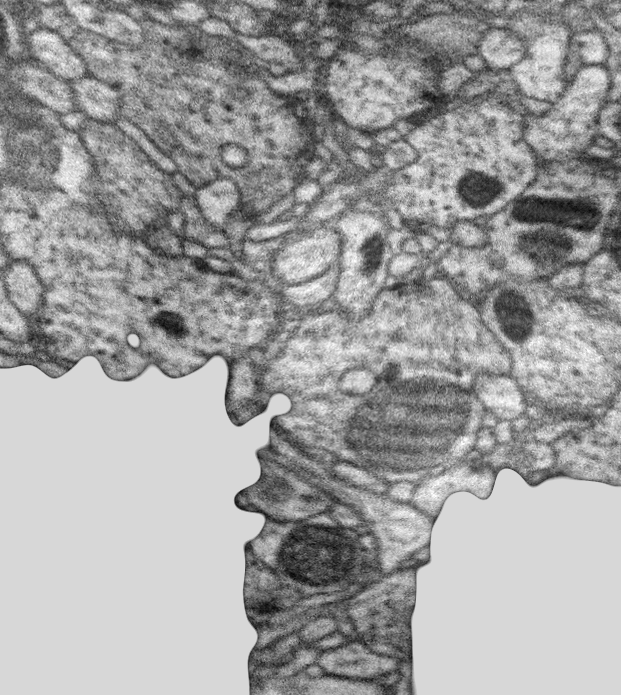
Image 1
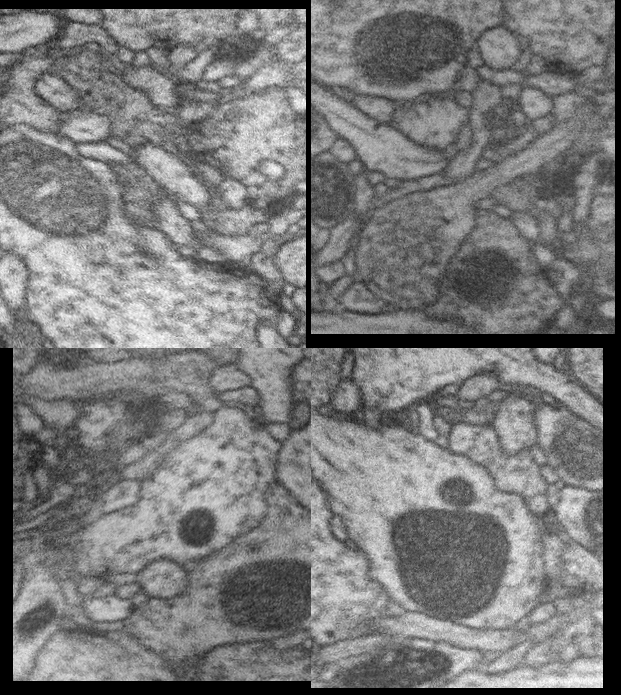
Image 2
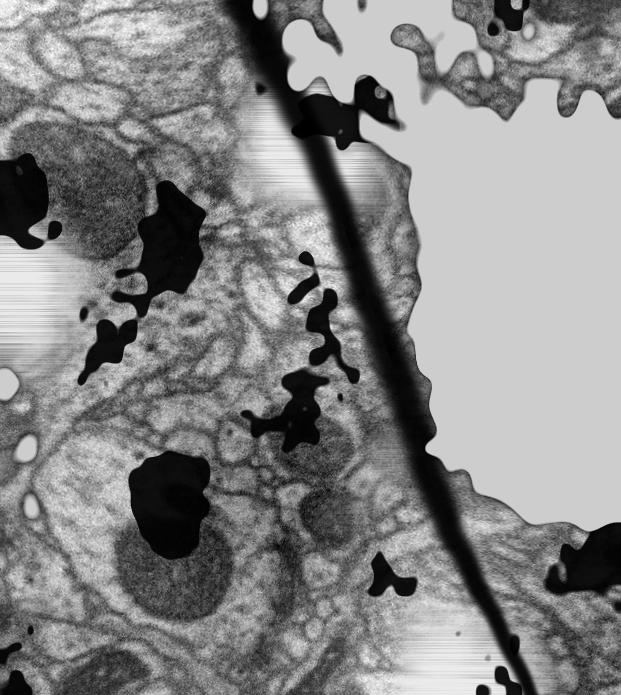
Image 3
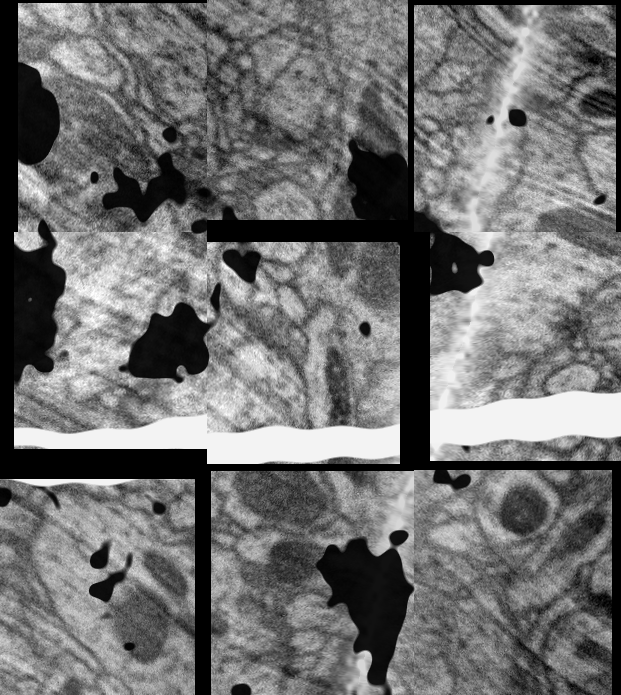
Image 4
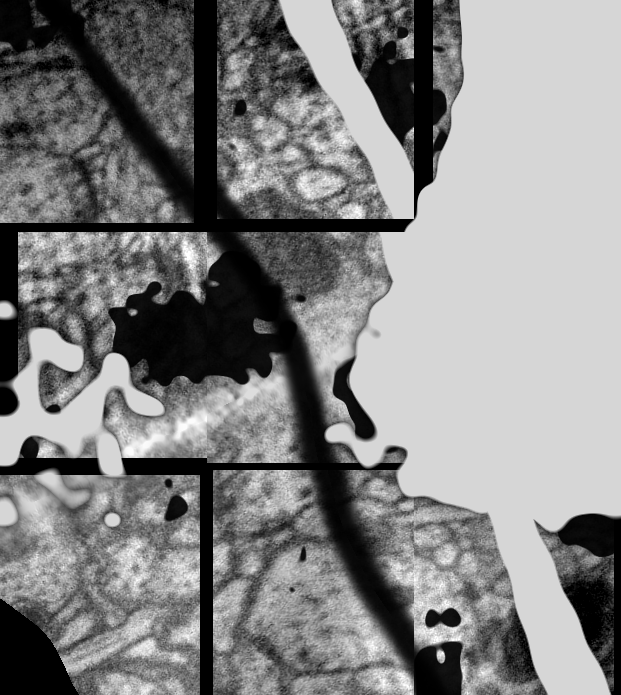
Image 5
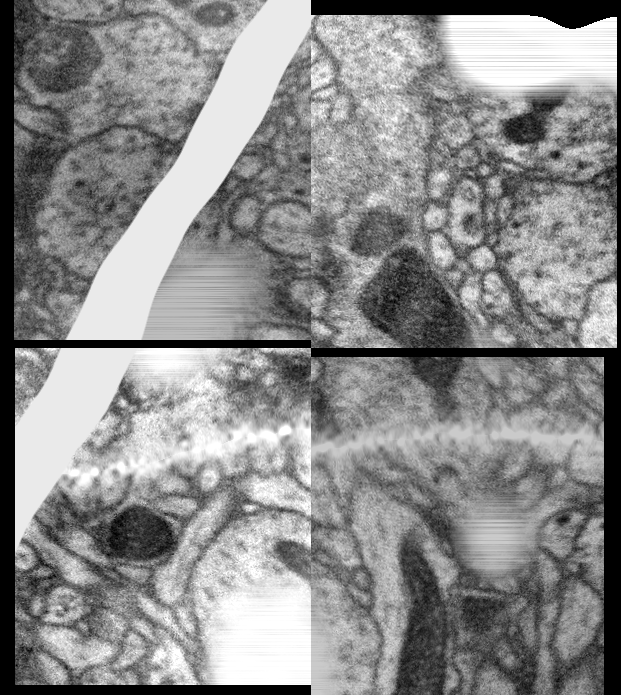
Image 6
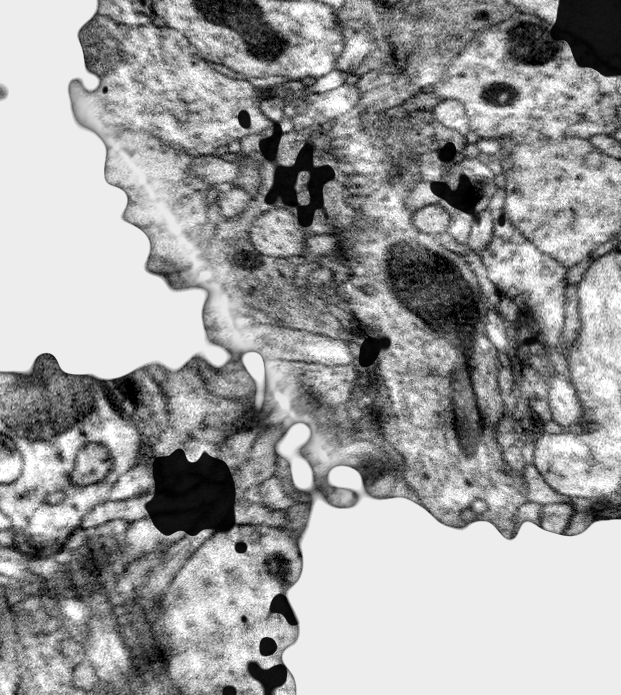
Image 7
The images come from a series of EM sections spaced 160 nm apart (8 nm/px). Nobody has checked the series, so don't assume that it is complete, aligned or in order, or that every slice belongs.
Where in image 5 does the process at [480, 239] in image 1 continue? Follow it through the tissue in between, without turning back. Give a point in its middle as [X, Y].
[315, 183]

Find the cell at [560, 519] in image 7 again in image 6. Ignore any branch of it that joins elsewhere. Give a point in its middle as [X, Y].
[560, 532]

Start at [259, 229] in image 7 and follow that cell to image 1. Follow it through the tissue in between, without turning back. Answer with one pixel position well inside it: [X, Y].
[305, 257]

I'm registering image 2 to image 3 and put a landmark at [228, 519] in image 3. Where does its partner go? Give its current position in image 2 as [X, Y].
[507, 517]

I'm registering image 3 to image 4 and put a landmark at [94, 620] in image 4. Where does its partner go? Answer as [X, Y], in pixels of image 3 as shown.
[130, 583]

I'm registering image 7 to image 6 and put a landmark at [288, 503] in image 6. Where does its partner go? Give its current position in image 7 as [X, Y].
[263, 506]

